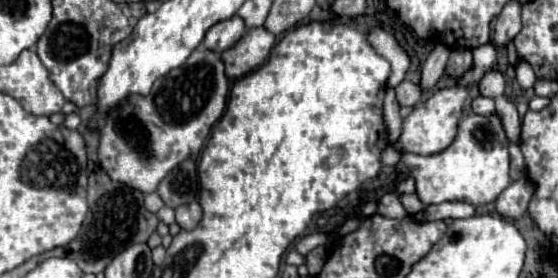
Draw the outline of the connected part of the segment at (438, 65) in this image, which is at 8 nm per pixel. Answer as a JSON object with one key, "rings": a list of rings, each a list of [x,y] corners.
{"rings":[[[436,46],[430,52],[430,56],[426,58],[426,62],[422,66],[422,76],[420,76],[420,88],[422,88],[422,92],[430,92],[436,86],[438,78],[444,74],[448,56],[450,56],[450,50],[446,46]]]}

